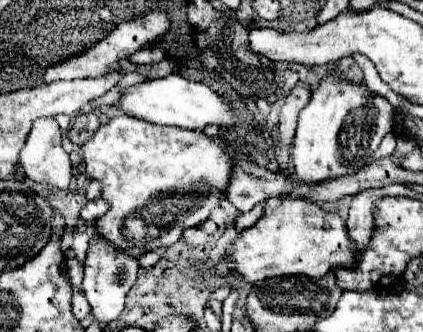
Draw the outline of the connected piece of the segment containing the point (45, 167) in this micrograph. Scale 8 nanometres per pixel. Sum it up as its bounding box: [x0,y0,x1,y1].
[19,117,71,189]

